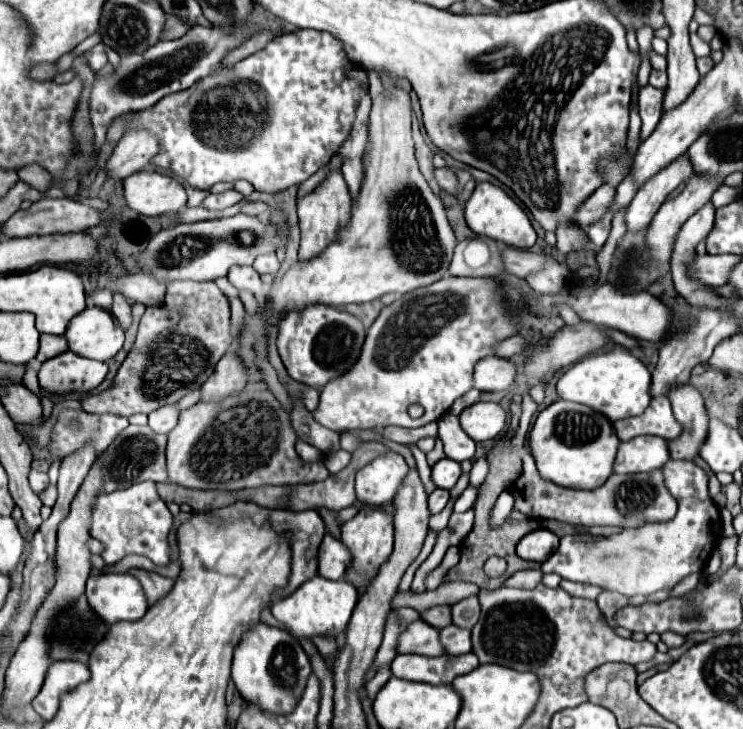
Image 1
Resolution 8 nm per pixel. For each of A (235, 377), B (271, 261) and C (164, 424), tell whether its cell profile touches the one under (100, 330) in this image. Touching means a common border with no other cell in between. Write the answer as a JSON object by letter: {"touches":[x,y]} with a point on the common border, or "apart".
{"A":"apart","B":"apart","C":"apart"}

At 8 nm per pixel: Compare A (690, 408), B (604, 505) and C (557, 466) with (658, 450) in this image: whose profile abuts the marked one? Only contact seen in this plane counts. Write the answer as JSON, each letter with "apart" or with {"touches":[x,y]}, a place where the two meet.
{"A":{"touches":[668,450]},"B":{"touches":[637,472]},"C":{"touches":[615,457]}}

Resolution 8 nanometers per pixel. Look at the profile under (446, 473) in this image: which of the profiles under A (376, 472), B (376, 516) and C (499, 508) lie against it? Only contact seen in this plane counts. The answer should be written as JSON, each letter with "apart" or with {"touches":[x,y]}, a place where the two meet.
{"A":"apart","B":"apart","C":"apart"}

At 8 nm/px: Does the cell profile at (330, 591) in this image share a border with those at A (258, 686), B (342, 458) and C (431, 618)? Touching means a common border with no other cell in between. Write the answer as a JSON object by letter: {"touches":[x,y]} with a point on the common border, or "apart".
{"A":{"touches":[290,633]},"B":"apart","C":"apart"}

